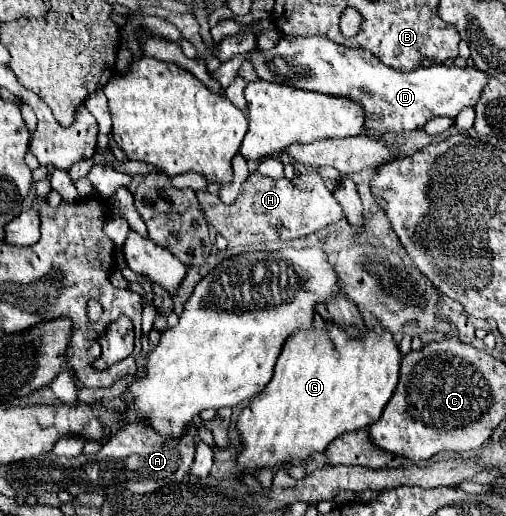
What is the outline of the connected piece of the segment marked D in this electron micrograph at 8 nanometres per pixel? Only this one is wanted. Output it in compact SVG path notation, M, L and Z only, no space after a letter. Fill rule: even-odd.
M281 37L277 47L271 51L253 51L247 55L247 61L253 63L253 69L261 81L269 83L281 83L297 89L307 89L307 91L317 91L317 93L327 93L327 95L341 95L355 99L365 107L365 117L369 119L367 129L385 133L385 131L411 131L417 127L423 127L429 119L433 117L457 117L457 113L463 107L475 105L481 87L485 87L487 79L485 73L475 69L475 67L447 67L447 65L431 65L431 67L421 67L411 73L401 73L385 67L381 61L373 59L369 51L365 49L347 49L341 47L329 39L321 37Z

